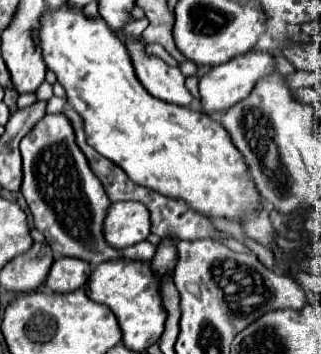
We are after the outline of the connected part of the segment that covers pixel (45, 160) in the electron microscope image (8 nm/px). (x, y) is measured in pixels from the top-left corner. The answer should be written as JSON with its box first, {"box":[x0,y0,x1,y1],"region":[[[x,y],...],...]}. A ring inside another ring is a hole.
{"box":[21,113,155,267],"region":[[[63,113],[57,115],[45,115],[33,129],[31,133],[27,133],[21,141],[21,157],[23,157],[23,187],[21,193],[31,209],[33,215],[33,223],[35,229],[39,229],[47,243],[51,245],[53,253],[59,255],[67,255],[67,257],[79,257],[79,259],[87,259],[93,267],[115,259],[115,257],[127,257],[127,259],[139,259],[139,261],[149,261],[155,255],[155,245],[151,245],[149,241],[141,241],[133,247],[127,247],[123,251],[117,251],[113,247],[107,245],[105,237],[103,237],[103,219],[105,219],[105,211],[111,205],[103,185],[99,183],[99,179],[95,179],[95,175],[91,175],[91,169],[87,167],[87,159],[85,155],[79,151],[77,143],[75,143],[75,135],[71,131],[71,123]]]}

